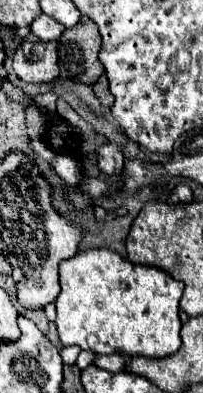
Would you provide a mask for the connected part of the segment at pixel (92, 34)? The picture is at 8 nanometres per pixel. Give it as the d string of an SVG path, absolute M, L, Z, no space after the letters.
M81 17L75 27L63 31L57 39L61 79L81 81L87 85L97 83L103 75L103 65L99 61L101 37L97 25L89 17Z

